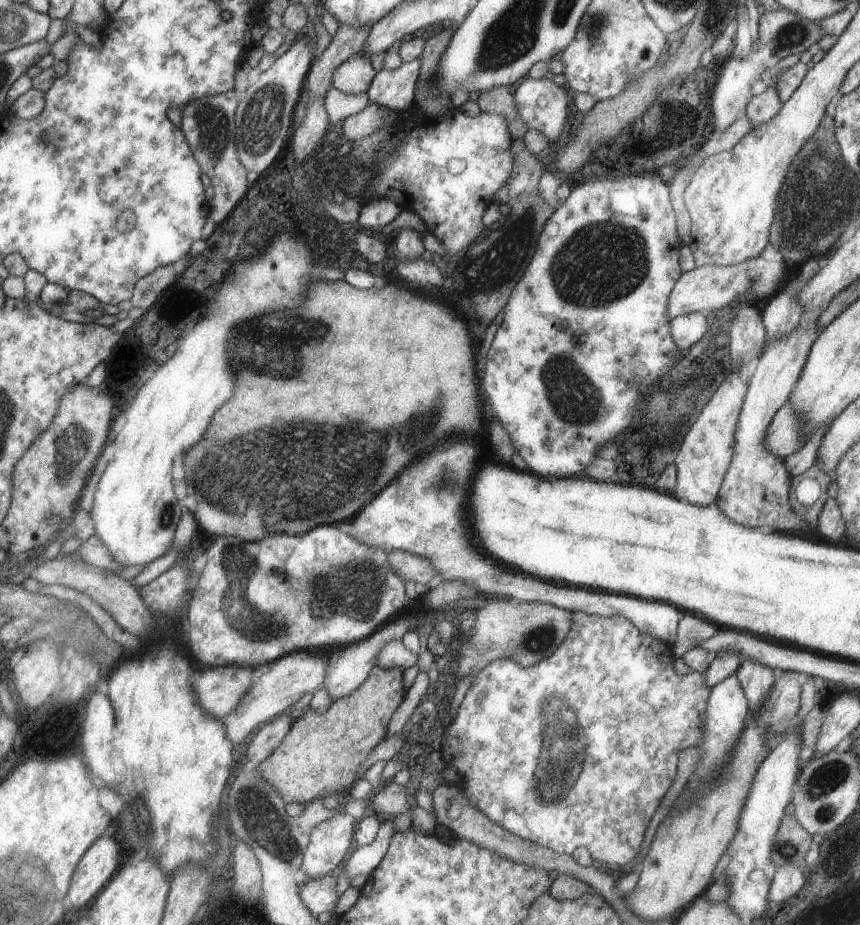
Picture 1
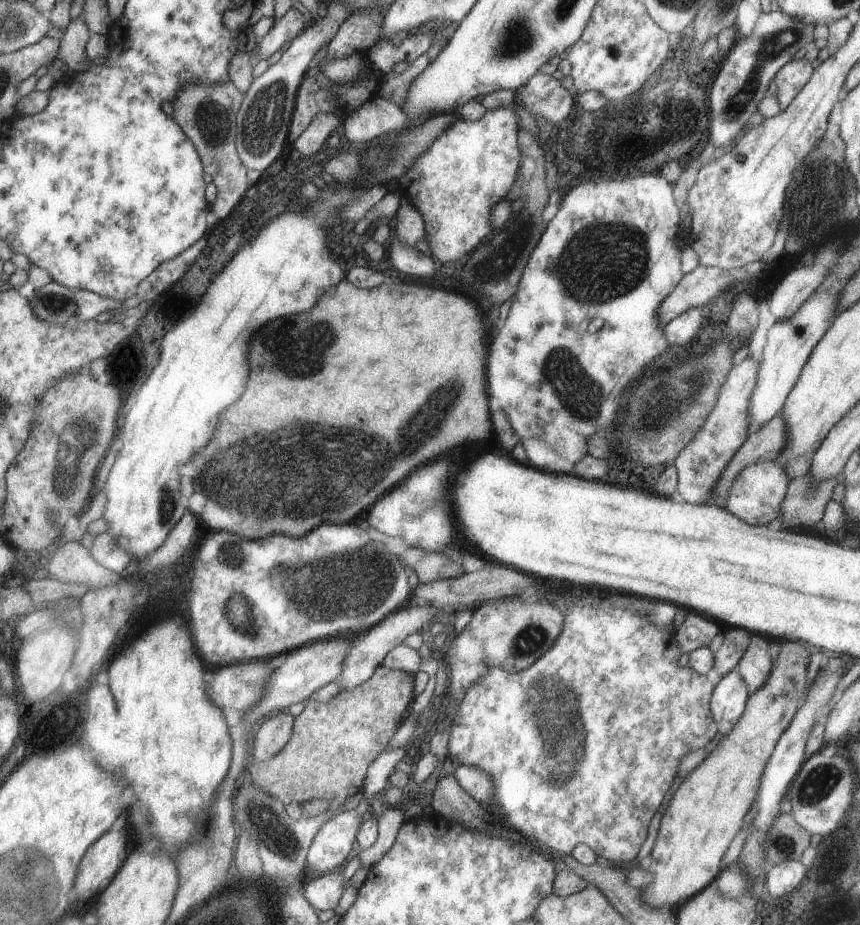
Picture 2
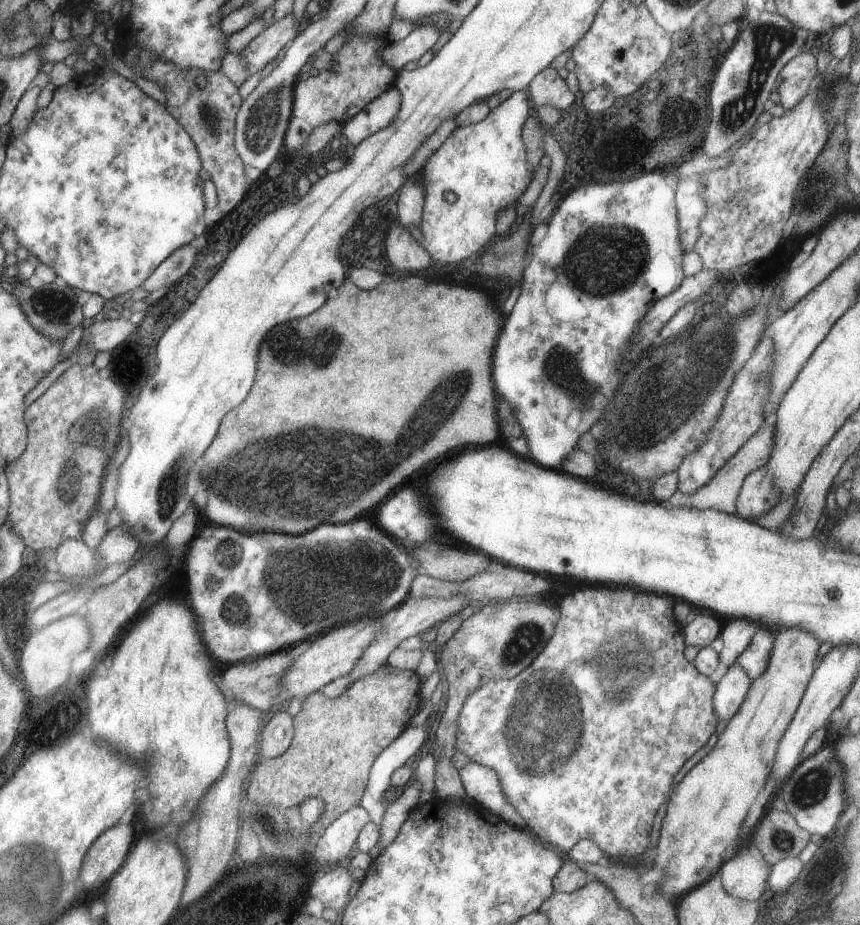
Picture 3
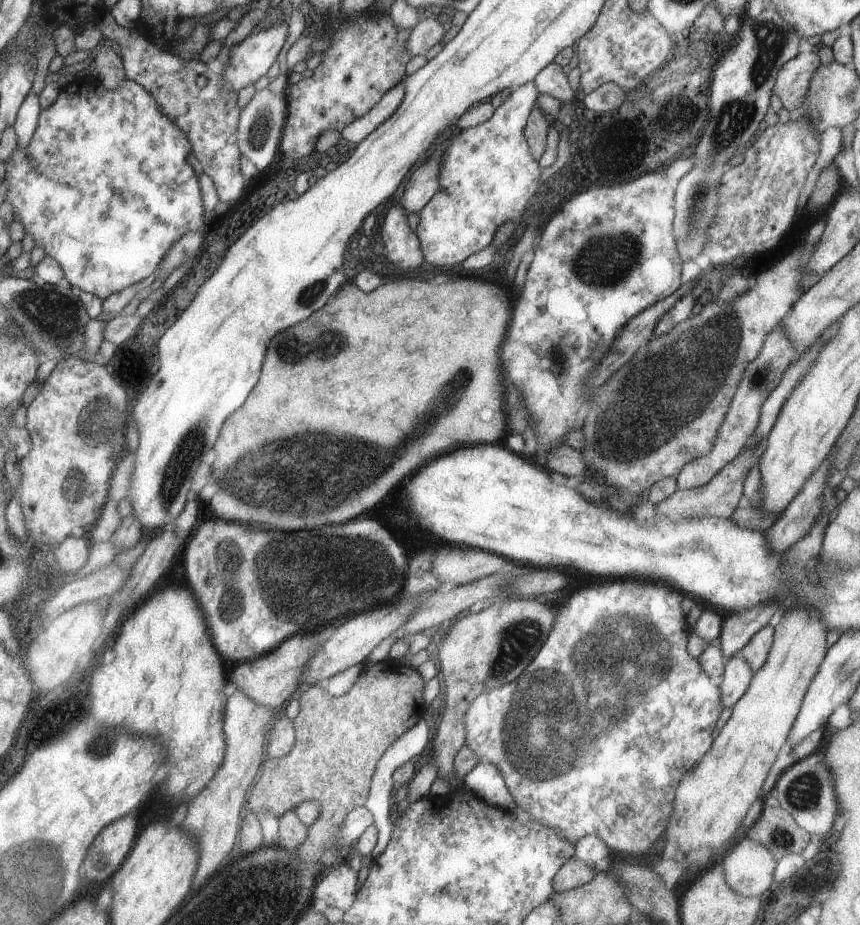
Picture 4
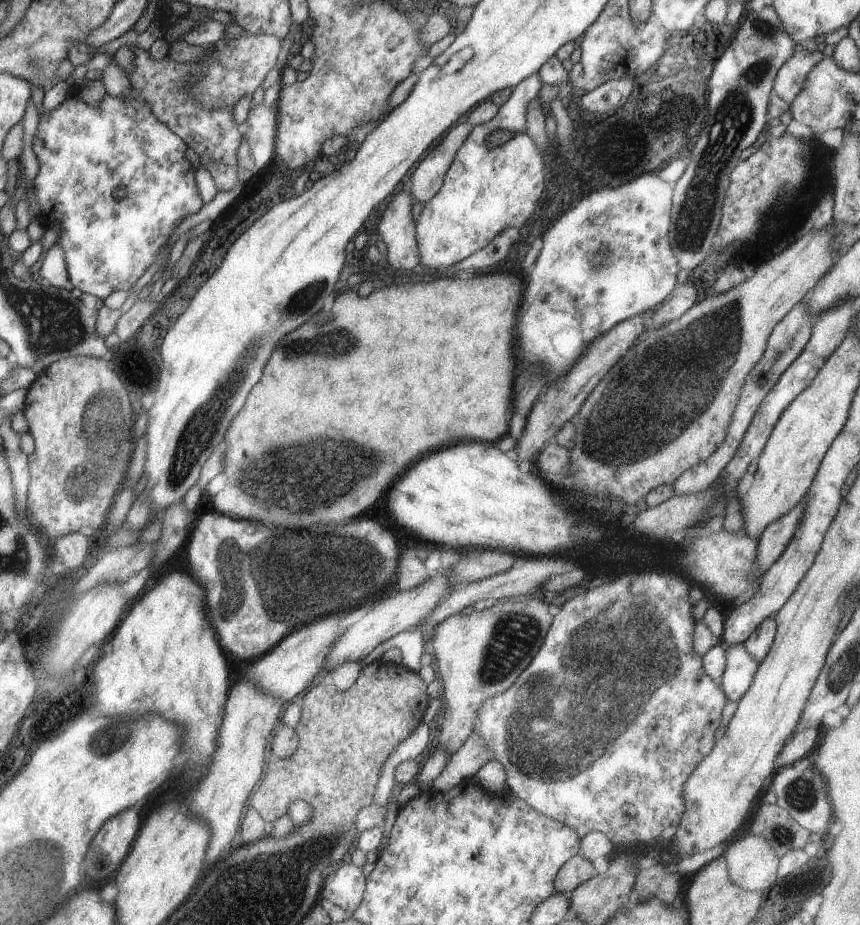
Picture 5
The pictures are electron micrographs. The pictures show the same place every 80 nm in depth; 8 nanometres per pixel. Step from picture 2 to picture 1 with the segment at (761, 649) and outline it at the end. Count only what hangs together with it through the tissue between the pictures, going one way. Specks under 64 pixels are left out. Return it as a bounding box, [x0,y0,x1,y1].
[735,659,779,713]

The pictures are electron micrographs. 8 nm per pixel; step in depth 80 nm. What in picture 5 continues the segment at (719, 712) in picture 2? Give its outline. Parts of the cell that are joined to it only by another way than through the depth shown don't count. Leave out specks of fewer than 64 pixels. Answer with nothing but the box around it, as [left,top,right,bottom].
[720,642,759,700]

